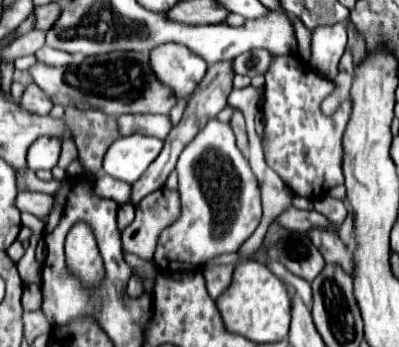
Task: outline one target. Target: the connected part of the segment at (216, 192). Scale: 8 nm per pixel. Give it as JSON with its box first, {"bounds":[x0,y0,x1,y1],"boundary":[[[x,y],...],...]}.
{"bounds":[154,118,262,272],"boundary":[[[212,118],[182,150],[176,172],[180,218],[160,236],[160,244],[154,254],[154,262],[160,272],[192,270],[220,254],[238,252],[262,220],[260,186],[248,166],[248,160],[236,148],[230,124]]]}

